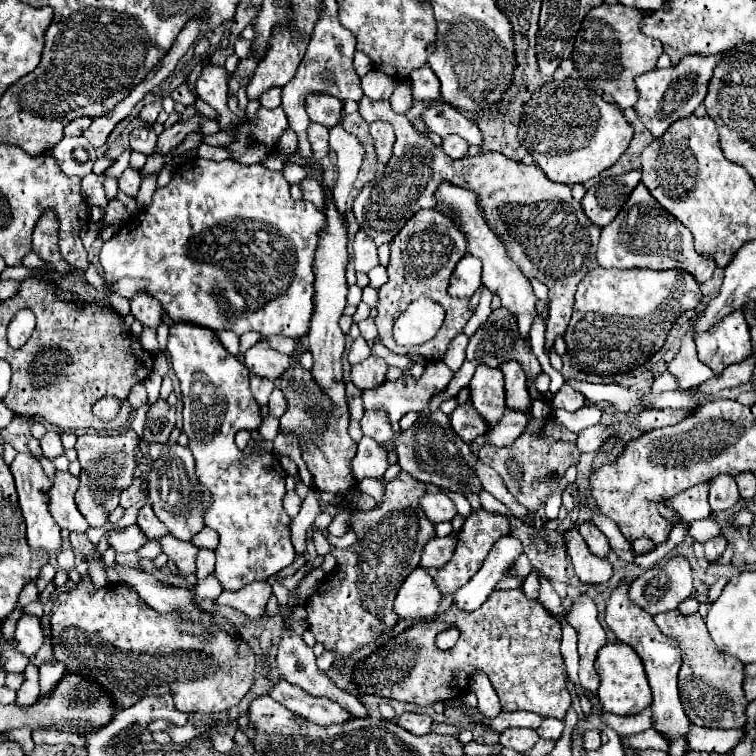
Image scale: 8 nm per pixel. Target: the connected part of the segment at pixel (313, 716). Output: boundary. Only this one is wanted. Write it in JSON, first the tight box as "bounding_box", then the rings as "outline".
{"bounding_box":[271,680,355,726],"outline":[[[285,680],[277,682],[271,688],[271,698],[277,700],[279,704],[287,706],[297,716],[303,716],[303,718],[307,718],[315,724],[323,724],[323,726],[343,724],[343,722],[355,718],[355,716],[351,716],[351,712],[347,712],[345,708],[341,708],[333,700],[319,698],[319,696],[309,696],[307,692],[299,690],[297,686],[293,686]]]}

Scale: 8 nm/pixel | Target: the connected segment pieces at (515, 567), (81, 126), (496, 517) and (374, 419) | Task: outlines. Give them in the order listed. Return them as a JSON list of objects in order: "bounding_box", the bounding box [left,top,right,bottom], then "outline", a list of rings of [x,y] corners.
[{"bounding_box":[507,554,531,578],"outline":[[[521,554],[513,564],[511,564],[511,568],[507,570],[507,576],[519,576],[519,578],[527,578],[527,574],[531,572],[531,562],[527,560],[527,556],[525,554]]]},{"bounding_box":[65,116,91,136],"outline":[[[83,116],[83,118],[77,118],[77,120],[73,120],[73,122],[69,122],[67,126],[65,126],[65,136],[79,136],[79,134],[83,134],[83,130],[87,128],[87,126],[91,126],[91,118],[87,118],[87,116]]]},{"bounding_box":[433,508,511,594],"outline":[[[485,508],[471,510],[471,514],[465,518],[465,524],[463,524],[461,532],[457,534],[457,546],[455,546],[453,558],[445,566],[441,566],[437,576],[433,578],[439,592],[441,594],[451,594],[457,588],[461,588],[463,584],[467,584],[467,580],[471,580],[471,576],[475,576],[475,572],[479,572],[479,568],[483,566],[483,562],[485,562],[489,550],[493,548],[493,544],[499,538],[509,536],[509,534],[511,534],[511,524],[509,524],[507,516],[497,514],[497,512],[487,512]]]},{"bounding_box":[361,408,395,444],"outline":[[[379,408],[375,412],[365,412],[361,418],[361,428],[363,428],[365,436],[371,436],[379,444],[383,444],[385,440],[391,440],[395,436],[395,432],[391,430],[391,422],[387,420],[387,412],[383,412],[383,408]]]}]

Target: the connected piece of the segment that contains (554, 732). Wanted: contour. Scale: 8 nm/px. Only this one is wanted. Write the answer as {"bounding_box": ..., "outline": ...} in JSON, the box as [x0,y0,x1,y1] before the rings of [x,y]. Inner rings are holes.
{"bounding_box":[537,718,563,740],"outline":[[[545,718],[543,724],[537,728],[539,736],[545,740],[557,740],[563,734],[563,722],[559,722],[557,718]]]}

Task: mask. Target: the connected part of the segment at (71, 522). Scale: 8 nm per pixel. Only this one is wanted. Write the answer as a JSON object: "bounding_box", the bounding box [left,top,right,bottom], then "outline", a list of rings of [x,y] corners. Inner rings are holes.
{"bounding_box":[49,472,89,532],"outline":[[[55,472],[53,486],[49,490],[49,512],[61,528],[69,532],[87,532],[89,524],[77,510],[73,494],[79,488],[79,480],[69,472]]]}

